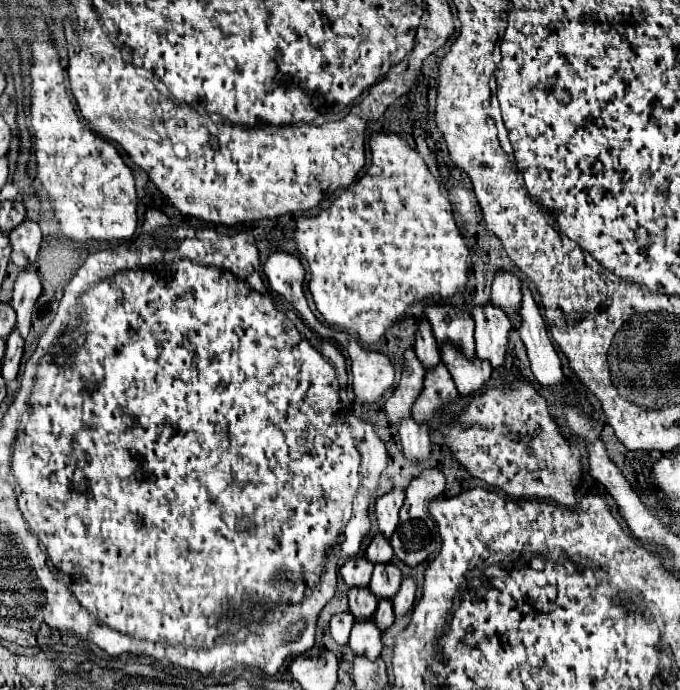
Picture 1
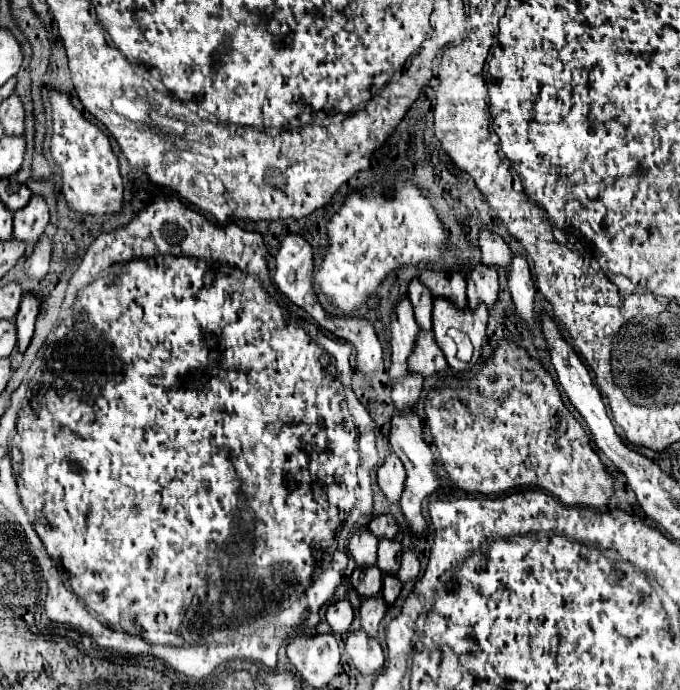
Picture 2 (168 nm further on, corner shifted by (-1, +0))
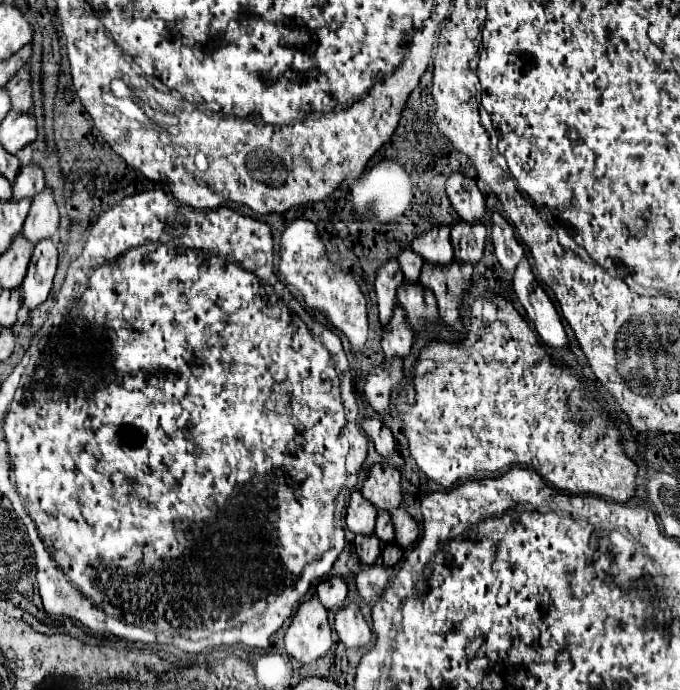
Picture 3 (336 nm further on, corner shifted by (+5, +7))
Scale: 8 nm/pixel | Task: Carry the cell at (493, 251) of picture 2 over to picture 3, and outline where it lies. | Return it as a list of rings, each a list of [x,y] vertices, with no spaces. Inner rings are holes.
[[[453,172],[445,182],[445,192],[465,222],[483,220],[485,200],[473,178],[467,178],[463,172]]]

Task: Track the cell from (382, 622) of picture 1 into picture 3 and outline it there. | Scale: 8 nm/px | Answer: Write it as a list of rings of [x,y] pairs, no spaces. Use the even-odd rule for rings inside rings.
[[[389,544],[389,546],[383,546],[383,554],[381,554],[381,560],[385,566],[393,566],[397,564],[399,560],[403,558],[403,548],[399,544]]]

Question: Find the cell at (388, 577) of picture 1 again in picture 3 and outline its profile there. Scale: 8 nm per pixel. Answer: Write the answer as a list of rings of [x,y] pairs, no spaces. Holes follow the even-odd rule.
[[[377,512],[377,524],[375,524],[375,536],[383,544],[391,544],[395,540],[395,530],[389,512]]]

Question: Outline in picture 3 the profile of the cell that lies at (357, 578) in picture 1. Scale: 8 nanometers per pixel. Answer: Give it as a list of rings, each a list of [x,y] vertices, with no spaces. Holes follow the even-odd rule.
[[[353,490],[347,506],[347,528],[353,534],[371,534],[375,530],[375,516],[377,508],[373,504],[367,504],[363,500],[363,494],[359,490]]]

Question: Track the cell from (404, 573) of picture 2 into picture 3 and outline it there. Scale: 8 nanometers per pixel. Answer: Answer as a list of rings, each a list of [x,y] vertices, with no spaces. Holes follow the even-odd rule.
[[[395,508],[395,512],[391,512],[393,524],[395,524],[395,542],[401,544],[403,548],[409,548],[415,542],[415,520],[409,518],[409,514],[405,512],[405,508]]]

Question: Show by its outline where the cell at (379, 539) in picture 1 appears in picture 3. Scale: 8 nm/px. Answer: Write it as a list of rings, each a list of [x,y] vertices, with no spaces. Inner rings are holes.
[[[389,462],[373,464],[361,492],[379,510],[397,508],[401,504],[401,472]]]

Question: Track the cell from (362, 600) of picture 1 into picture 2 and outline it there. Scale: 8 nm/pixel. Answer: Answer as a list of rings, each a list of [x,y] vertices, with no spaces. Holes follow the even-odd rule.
[[[359,567],[351,575],[351,585],[357,591],[357,595],[363,599],[381,593],[381,583],[383,583],[383,575],[377,567]]]

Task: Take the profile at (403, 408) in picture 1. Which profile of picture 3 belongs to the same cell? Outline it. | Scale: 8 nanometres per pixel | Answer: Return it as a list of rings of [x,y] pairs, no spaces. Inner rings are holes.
[[[395,258],[387,260],[375,276],[375,292],[377,292],[377,304],[379,304],[379,318],[383,324],[387,324],[393,316],[393,308],[397,302],[397,288],[403,284],[403,272]]]

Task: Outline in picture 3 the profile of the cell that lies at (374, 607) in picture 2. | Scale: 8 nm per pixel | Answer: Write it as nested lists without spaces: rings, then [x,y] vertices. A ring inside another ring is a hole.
[[[381,562],[367,564],[357,574],[357,590],[363,602],[375,602],[389,582],[389,568]]]

